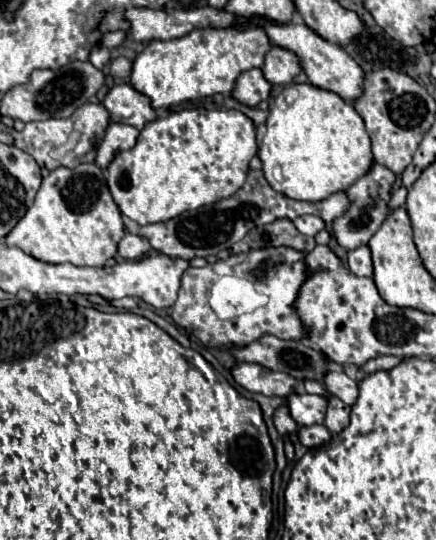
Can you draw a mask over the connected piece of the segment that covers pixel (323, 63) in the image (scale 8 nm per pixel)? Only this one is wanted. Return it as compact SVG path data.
M289 22L289 24L283 24L283 26L265 24L265 30L267 30L267 36L269 36L273 46L293 50L299 56L301 68L307 72L309 82L313 86L335 92L345 102L353 102L353 100L357 100L357 96L361 96L361 84L365 82L365 72L341 46L323 40L311 28L307 28L305 24L295 24L295 22Z

